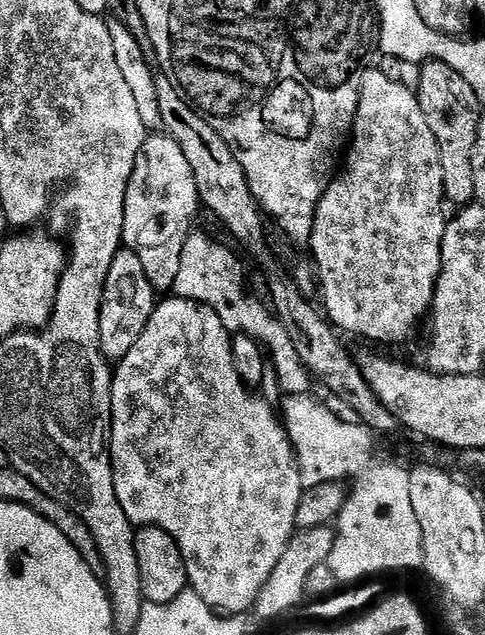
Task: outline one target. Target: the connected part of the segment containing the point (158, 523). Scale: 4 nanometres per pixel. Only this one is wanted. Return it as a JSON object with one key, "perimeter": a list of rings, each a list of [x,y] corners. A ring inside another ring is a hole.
{"perimeter":[[[165,297],[158,302],[157,308],[151,313],[151,321],[147,321],[147,329],[143,329],[143,337],[139,337],[139,341],[135,341],[135,346],[131,349],[131,353],[127,353],[127,357],[123,357],[116,364],[113,371],[113,388],[111,389],[111,417],[113,424],[111,425],[111,437],[109,438],[109,452],[111,453],[111,461],[113,462],[113,480],[115,481],[115,497],[119,497],[119,505],[123,505],[123,513],[127,513],[127,517],[137,527],[158,527],[163,529],[163,533],[171,533],[171,537],[175,541],[175,545],[179,545],[179,553],[183,553],[183,561],[187,565],[187,577],[189,578],[189,587],[195,593],[199,593],[199,597],[203,597],[203,601],[212,607],[218,613],[230,611],[231,614],[237,615],[240,611],[245,611],[254,606],[259,597],[259,593],[273,573],[275,573],[275,565],[279,565],[279,559],[283,557],[283,553],[287,549],[293,536],[297,534],[299,528],[297,526],[297,514],[299,513],[299,505],[301,498],[305,496],[306,487],[301,480],[301,466],[297,463],[297,452],[294,450],[293,443],[289,439],[289,433],[285,430],[284,422],[279,418],[278,412],[265,399],[260,399],[257,393],[246,387],[244,381],[239,377],[239,373],[235,367],[233,360],[233,340],[230,331],[224,327],[216,312],[211,308],[205,307],[203,304],[195,301],[178,299],[176,297]]]}

